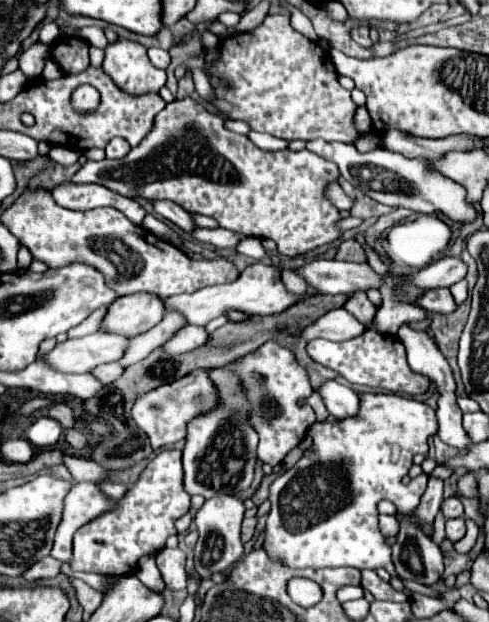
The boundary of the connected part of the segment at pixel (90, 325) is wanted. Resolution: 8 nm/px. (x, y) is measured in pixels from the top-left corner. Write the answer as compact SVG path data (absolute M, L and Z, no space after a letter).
M101 306L101 308L97 308L95 312L91 312L79 326L75 326L75 328L71 328L69 332L67 332L67 336L69 338L77 338L77 336L87 336L87 334L93 334L93 332L97 332L97 328L99 328L99 322L101 322L101 318L105 316L105 306Z

